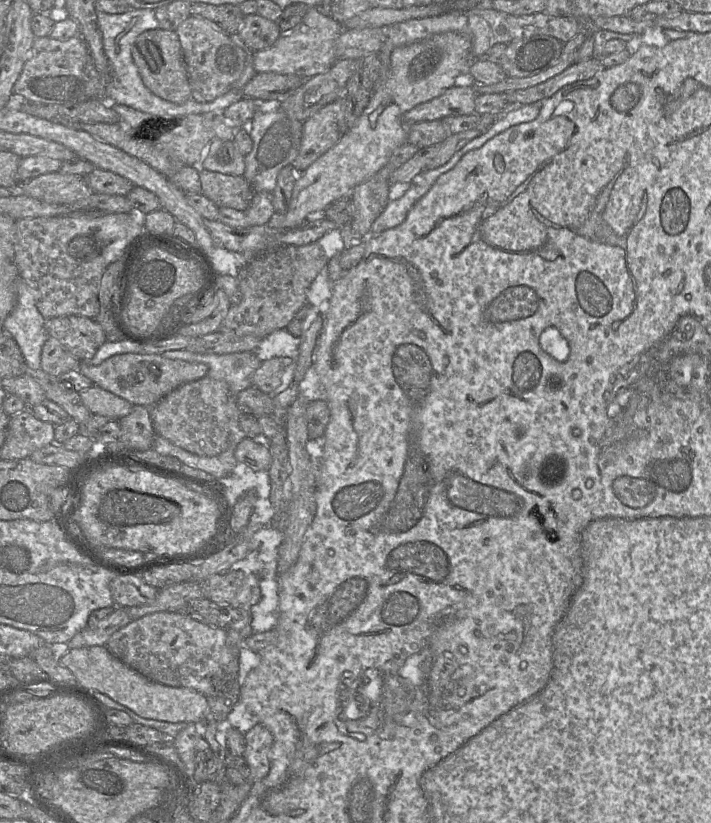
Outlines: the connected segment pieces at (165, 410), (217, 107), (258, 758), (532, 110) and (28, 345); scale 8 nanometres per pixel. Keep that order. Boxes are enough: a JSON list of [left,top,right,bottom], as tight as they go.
[[151,376,229,457],[97,9,256,133],[243,723,273,782],[460,103,541,151],[3,275,50,369]]

